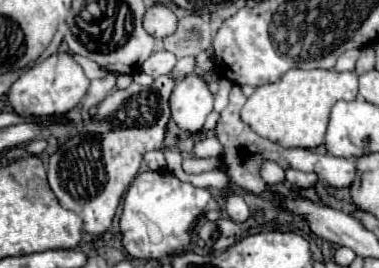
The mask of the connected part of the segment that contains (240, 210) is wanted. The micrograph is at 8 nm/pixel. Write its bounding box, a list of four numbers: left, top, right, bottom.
[225,186,253,222]

